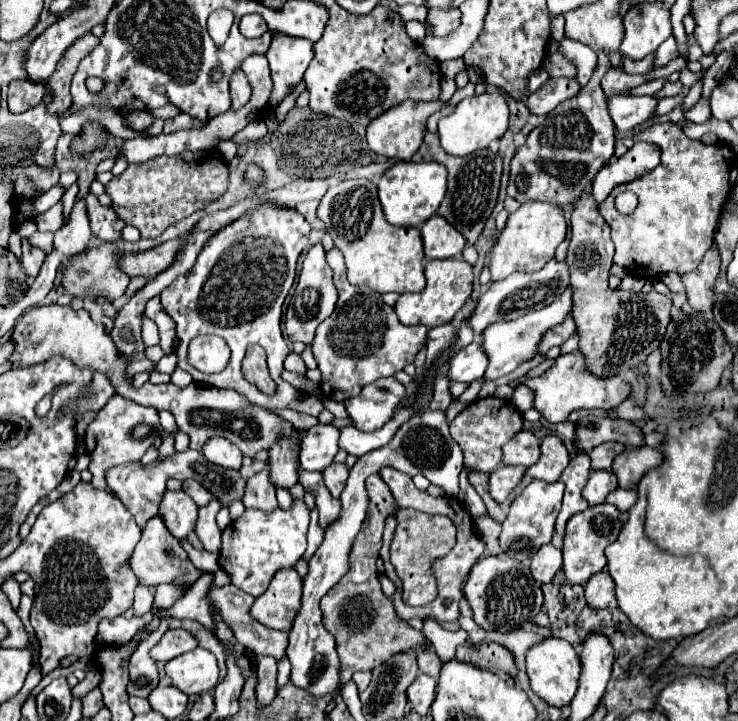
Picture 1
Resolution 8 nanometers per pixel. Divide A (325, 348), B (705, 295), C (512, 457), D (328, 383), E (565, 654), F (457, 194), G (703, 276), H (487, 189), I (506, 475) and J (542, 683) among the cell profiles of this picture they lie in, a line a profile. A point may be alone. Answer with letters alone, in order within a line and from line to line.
A D
B G
C
E J
F H
I

